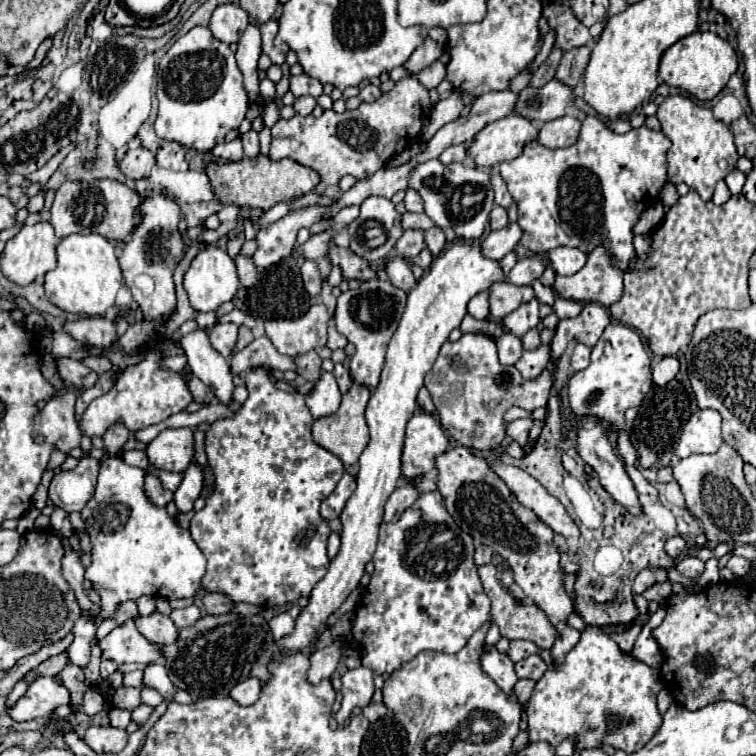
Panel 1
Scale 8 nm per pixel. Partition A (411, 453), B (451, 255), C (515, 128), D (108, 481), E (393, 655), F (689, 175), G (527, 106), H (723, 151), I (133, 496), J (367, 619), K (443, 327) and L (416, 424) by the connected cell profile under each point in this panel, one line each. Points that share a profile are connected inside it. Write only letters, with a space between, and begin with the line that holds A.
A L
B K
C
D I
E J
F H
G

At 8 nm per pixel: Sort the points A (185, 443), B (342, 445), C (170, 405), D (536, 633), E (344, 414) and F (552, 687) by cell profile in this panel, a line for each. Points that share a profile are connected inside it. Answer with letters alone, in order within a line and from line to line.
A
B E
C
D
F

